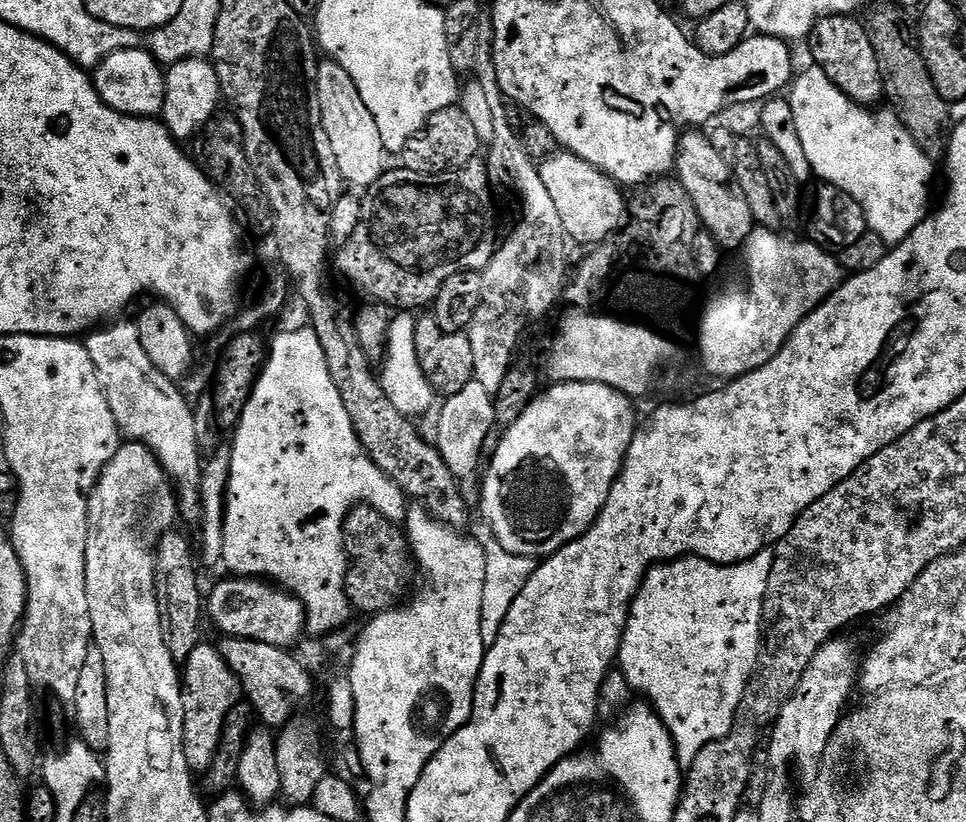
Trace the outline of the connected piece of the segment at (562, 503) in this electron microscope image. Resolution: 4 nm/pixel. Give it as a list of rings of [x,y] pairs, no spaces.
[[[556,382],[539,393],[535,399],[531,400],[525,408],[525,412],[518,417],[513,425],[503,429],[500,445],[496,448],[496,453],[492,456],[492,465],[488,468],[488,473],[484,476],[484,489],[480,496],[484,499],[484,520],[492,527],[491,535],[502,544],[508,551],[516,555],[533,558],[547,558],[556,552],[561,552],[570,542],[574,542],[579,536],[583,536],[592,527],[601,510],[606,506],[610,498],[610,490],[614,482],[624,471],[624,460],[628,456],[628,451],[632,445],[632,439],[638,431],[636,424],[636,408],[629,397],[623,396],[618,390],[614,390],[605,384],[598,382]]]

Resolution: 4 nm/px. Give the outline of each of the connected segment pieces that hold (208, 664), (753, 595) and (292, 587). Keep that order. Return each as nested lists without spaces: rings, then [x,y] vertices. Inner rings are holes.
[[[202,642],[182,664],[184,691],[184,753],[193,773],[203,774],[211,768],[230,710],[242,700],[240,680],[226,666],[219,649]]]
[[[765,550],[741,564],[715,564],[701,556],[657,564],[645,572],[640,593],[628,609],[628,626],[620,643],[618,668],[626,674],[633,693],[640,692],[651,704],[672,735],[676,756],[689,766],[704,746],[726,739],[735,725],[735,712],[752,676],[757,672],[762,651],[764,599],[776,553]]]
[[[310,326],[296,328],[293,332],[280,332],[270,340],[267,349],[267,359],[260,369],[253,386],[252,396],[244,405],[238,425],[234,429],[232,440],[232,456],[228,452],[220,452],[213,456],[212,461],[203,465],[200,473],[200,509],[202,515],[198,525],[200,544],[204,547],[202,560],[208,564],[216,564],[224,556],[224,564],[229,568],[231,575],[236,578],[263,578],[275,582],[279,587],[298,597],[304,604],[304,613],[308,616],[306,625],[309,633],[313,632],[317,638],[343,629],[348,623],[350,605],[348,596],[344,592],[344,583],[348,573],[348,556],[344,552],[344,523],[348,511],[356,508],[360,503],[371,504],[380,509],[383,516],[387,516],[393,524],[403,525],[408,518],[409,501],[395,484],[391,483],[382,469],[368,457],[368,451],[360,445],[358,434],[354,430],[354,422],[350,422],[350,414],[346,414],[346,406],[330,378],[330,370],[326,364],[326,354],[322,354],[322,342],[318,342],[318,334]]]

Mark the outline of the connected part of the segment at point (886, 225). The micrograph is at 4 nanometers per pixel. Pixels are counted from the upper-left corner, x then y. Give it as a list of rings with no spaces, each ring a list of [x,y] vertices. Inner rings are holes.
[[[808,66],[804,73],[797,75],[790,85],[790,103],[794,110],[794,122],[798,125],[798,135],[806,150],[813,173],[826,184],[833,184],[838,190],[850,194],[858,206],[862,206],[871,231],[884,239],[888,246],[901,244],[920,223],[924,221],[928,208],[928,187],[932,184],[933,157],[927,156],[914,142],[906,126],[896,117],[896,113],[885,110],[875,116],[875,111],[865,105],[856,104],[821,68]]]

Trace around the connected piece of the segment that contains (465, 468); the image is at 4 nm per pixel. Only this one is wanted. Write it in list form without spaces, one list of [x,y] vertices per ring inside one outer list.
[[[472,379],[460,393],[447,397],[443,401],[444,409],[440,412],[440,421],[436,424],[434,443],[446,466],[457,478],[472,476],[480,459],[484,456],[484,447],[488,444],[488,435],[497,427],[495,420],[495,402],[493,392]]]

